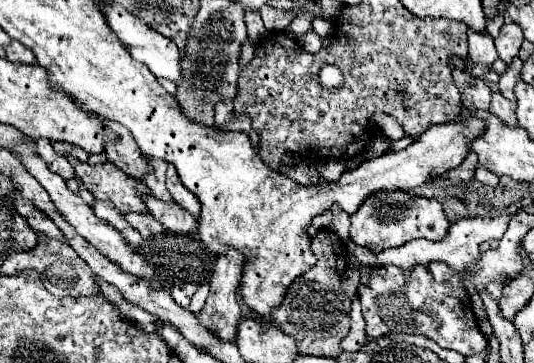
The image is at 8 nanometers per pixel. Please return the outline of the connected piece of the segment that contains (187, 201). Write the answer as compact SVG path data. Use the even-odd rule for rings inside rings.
M171 166L169 172L167 172L167 190L169 190L171 198L173 198L181 208L185 208L187 212L191 212L195 218L199 216L199 210L201 210L199 200L181 184L181 180L179 180L179 176L177 176L177 172L175 172L173 166Z

